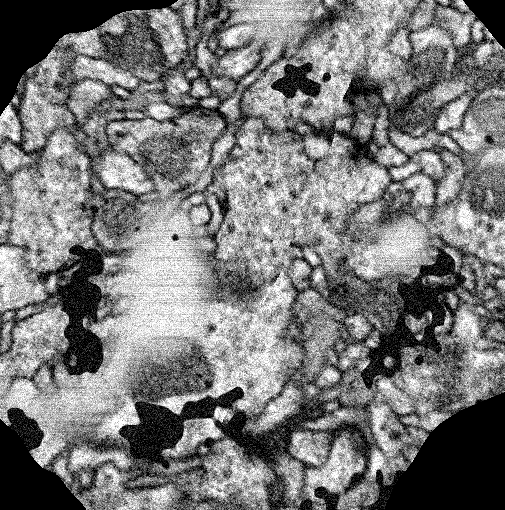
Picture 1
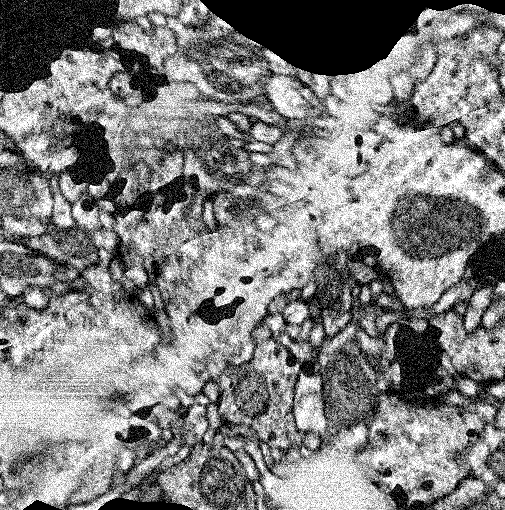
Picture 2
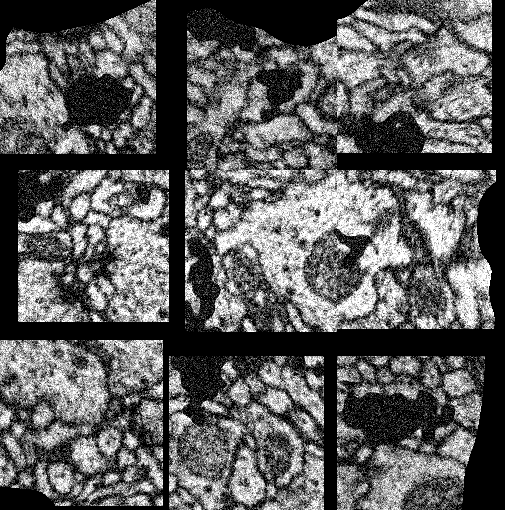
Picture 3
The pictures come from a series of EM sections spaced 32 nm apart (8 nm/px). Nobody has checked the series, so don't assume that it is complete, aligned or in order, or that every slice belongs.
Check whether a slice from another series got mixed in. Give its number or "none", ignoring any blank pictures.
none

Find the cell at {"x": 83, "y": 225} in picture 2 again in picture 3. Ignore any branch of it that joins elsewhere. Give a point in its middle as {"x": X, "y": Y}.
{"x": 80, "y": 205}

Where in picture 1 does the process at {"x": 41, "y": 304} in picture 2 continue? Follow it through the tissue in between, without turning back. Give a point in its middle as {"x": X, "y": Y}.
{"x": 399, "y": 42}

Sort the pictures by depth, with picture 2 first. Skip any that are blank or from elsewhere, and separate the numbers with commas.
2, 1, 3

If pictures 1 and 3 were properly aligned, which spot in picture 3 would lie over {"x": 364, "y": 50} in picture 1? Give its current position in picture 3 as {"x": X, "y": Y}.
{"x": 41, "y": 313}

